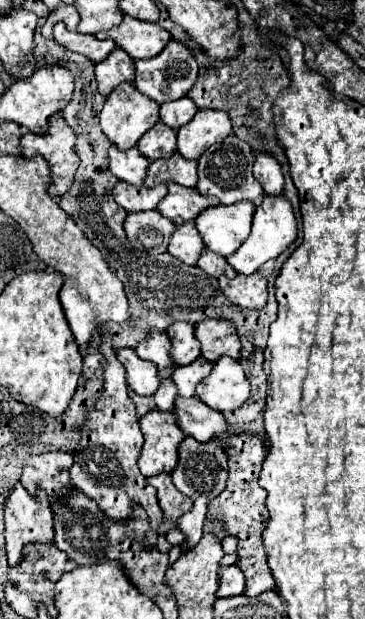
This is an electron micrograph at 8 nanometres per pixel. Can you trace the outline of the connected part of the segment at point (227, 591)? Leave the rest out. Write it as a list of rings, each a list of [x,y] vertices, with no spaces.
[[[225,566],[223,578],[219,580],[219,598],[239,596],[245,590],[245,578],[239,566]]]

